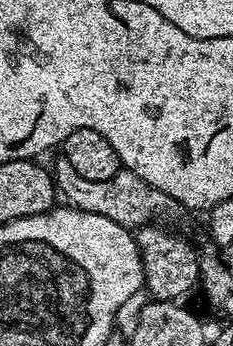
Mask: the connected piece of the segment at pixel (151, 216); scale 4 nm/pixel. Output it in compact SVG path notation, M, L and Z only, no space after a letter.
M58 156L58 159L55 160L54 166L52 165L52 177L56 183L57 189L60 191L61 197L62 194L67 203L73 206L75 210L83 210L84 212L92 212L96 216L108 216L108 220L116 220L116 224L127 228L137 228L139 226L149 226L151 224L157 223L159 220L166 220L162 218L174 218L180 213L180 207L178 201L175 200L172 196L168 196L164 192L160 192L160 188L152 188L152 184L148 184L144 180L140 180L140 176L136 176L128 169L121 169L116 172L116 176L112 176L112 180L84 180L84 176L80 176L80 172L76 172L76 168L72 168L72 164L68 164L68 160L65 156Z

